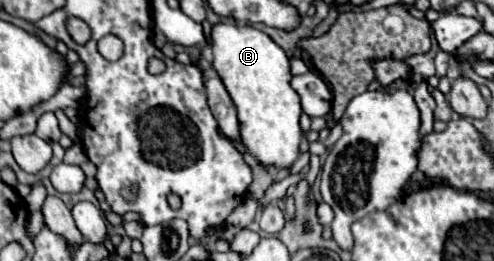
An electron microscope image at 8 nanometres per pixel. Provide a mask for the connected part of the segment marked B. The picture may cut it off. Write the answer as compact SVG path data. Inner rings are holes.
M214 24L210 32L212 68L220 74L240 120L240 136L244 148L264 166L286 168L298 160L298 144L302 128L298 118L300 98L292 90L290 60L284 50L254 26Z

